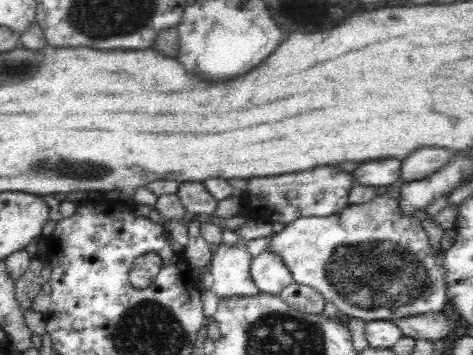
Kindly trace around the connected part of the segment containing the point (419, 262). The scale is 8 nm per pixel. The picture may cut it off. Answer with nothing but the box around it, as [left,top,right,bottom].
[267,194,446,323]

